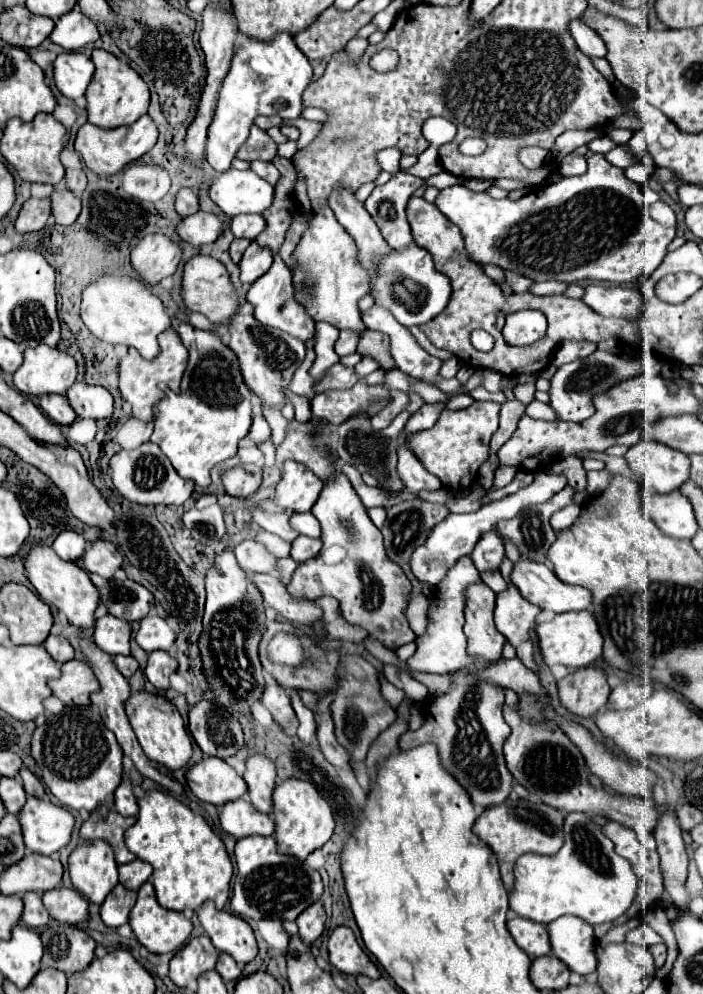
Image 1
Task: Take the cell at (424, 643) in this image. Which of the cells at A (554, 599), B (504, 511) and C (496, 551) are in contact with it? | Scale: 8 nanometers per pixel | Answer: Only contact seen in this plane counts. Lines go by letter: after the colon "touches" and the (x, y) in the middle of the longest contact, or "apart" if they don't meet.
A: apart
B: touches (449, 568)
C: touches (475, 565)

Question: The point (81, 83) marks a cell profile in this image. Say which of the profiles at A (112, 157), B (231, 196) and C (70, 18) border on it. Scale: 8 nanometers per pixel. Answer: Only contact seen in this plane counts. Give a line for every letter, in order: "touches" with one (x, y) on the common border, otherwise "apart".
A: apart
B: apart
C: touches (74, 50)

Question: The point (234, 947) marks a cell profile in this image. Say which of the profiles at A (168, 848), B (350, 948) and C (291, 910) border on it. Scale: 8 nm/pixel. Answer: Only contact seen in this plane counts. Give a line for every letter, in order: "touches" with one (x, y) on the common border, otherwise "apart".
A: touches (212, 903)
B: apart
C: touches (239, 916)

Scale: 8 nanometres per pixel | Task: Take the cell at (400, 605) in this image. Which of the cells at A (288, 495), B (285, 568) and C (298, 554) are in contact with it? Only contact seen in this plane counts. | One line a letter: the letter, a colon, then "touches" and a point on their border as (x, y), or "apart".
A: touches (317, 497)
B: touches (292, 574)
C: touches (315, 555)

